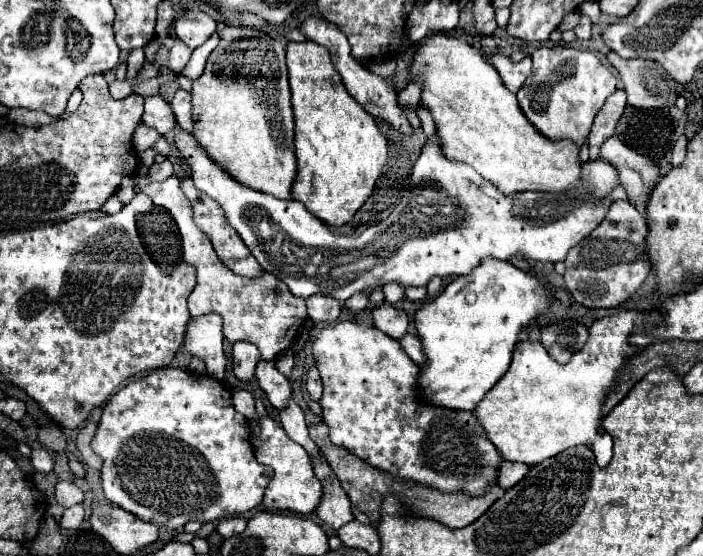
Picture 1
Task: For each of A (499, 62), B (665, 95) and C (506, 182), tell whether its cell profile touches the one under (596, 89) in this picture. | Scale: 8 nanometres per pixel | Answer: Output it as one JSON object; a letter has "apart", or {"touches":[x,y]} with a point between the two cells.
{"A":{"touches":[529,75]},"B":{"touches":[616,75]},"C":{"touches":[538,129]}}

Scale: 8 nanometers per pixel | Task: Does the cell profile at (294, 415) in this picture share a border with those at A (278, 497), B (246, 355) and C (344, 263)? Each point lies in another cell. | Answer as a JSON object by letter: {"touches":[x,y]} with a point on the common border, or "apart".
{"A":{"touches":[295,441]},"B":"apart","C":"apart"}

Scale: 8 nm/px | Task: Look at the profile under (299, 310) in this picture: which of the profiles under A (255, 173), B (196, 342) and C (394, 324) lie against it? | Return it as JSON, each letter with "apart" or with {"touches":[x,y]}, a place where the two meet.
{"A":"apart","B":{"touches":[214,313]},"C":"apart"}

